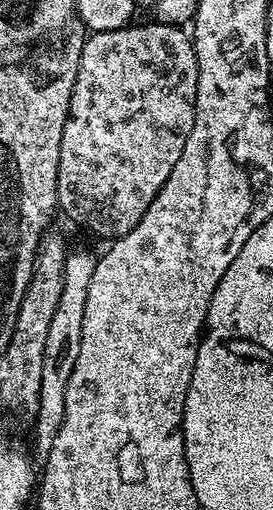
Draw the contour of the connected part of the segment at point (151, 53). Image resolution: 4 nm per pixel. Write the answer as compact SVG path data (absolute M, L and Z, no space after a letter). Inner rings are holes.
M149 23L87 35L80 54L70 117L60 138L58 208L98 236L117 238L132 231L168 182L168 174L180 159L188 134L192 134L198 63L191 33L177 24Z

